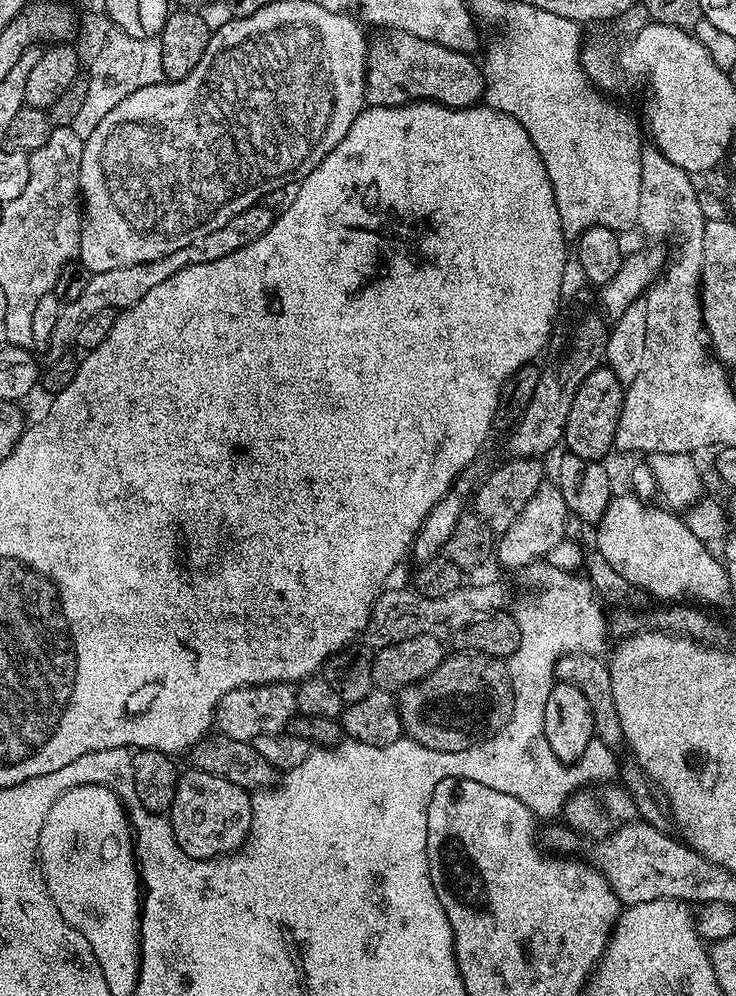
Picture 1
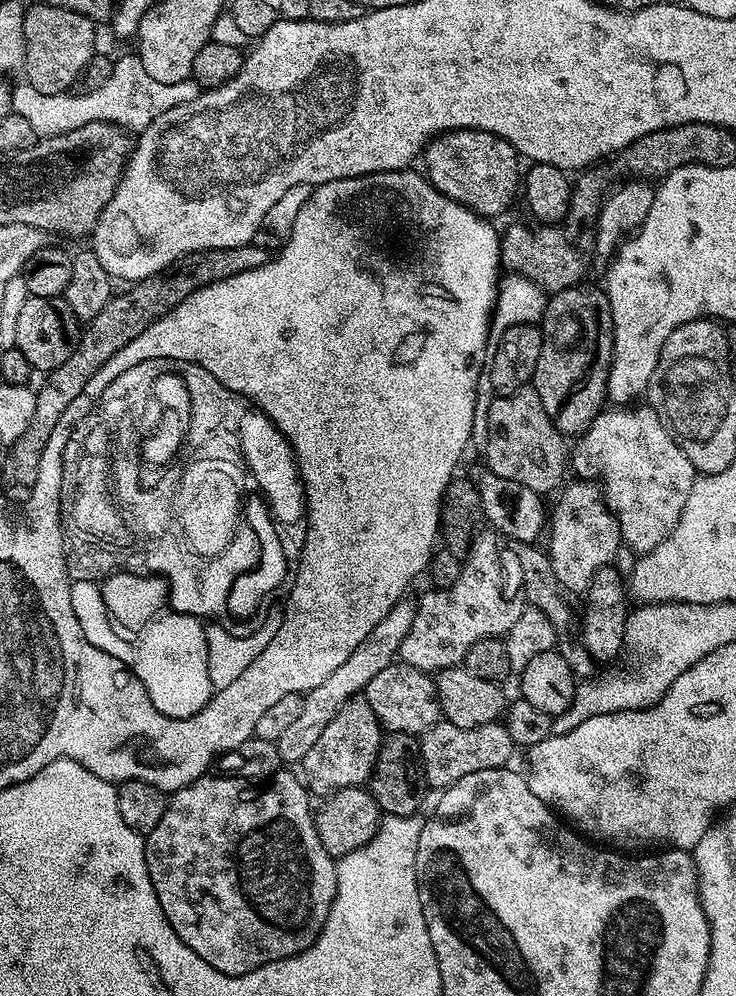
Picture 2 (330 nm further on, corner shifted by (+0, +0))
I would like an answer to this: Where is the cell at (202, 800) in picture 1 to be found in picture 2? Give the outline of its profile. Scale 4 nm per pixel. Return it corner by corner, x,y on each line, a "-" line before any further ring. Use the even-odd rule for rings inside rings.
281,770
263,782
253,782
231,774
199,776
185,788
179,788
169,795
166,814
162,814
162,822
158,822
158,826
154,826
154,830
147,833
144,841
146,870
170,926
176,931
178,938
186,942
186,946
190,946
194,954
198,954
198,958
210,962
214,970
227,976
241,976
250,970
258,970
258,966
263,964
297,956
299,952
309,948
322,930
330,906
334,902
336,860
326,850
326,846
322,846
322,838
318,838
314,806
308,802
309,789
302,783
301,777
299,775
296,777
292,772
295,771

